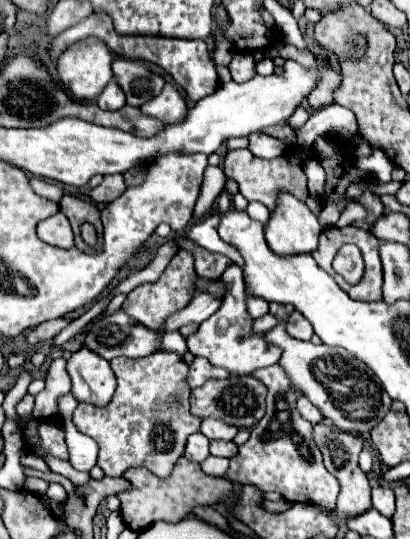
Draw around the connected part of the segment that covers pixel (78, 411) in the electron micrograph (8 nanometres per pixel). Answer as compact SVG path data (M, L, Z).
M157 352L153 356L129 360L129 358L113 358L111 368L117 376L117 390L111 402L103 408L91 404L79 404L73 412L73 424L79 432L91 436L99 444L99 468L107 476L121 476L131 466L149 468L153 474L165 478L173 470L173 464L179 456L183 456L187 436L199 430L201 420L189 412L189 384L187 374L189 366L177 352Z

